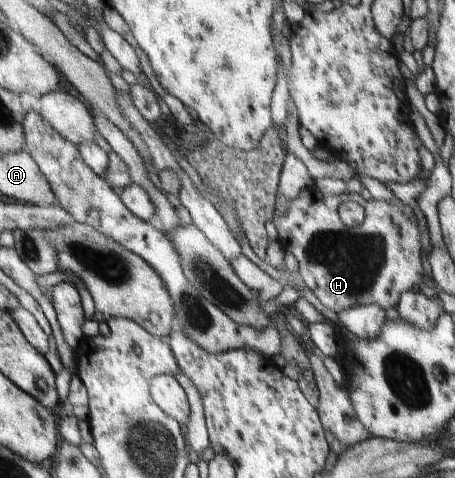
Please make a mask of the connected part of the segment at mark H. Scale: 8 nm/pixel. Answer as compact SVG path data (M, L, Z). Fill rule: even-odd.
M309 188L293 202L287 214L277 217L276 220L274 216L274 222L287 250L297 261L297 272L306 287L323 306L333 310L337 315L357 305L379 305L385 310L389 308L397 310L402 295L408 293L413 286L421 286L421 284L435 291L439 290L432 278L425 276L425 270L421 266L419 222L417 222L417 214L411 207L397 207L375 198L365 200L359 193L327 195L315 188ZM348 200L356 201L364 208L365 218L361 225L349 227L341 220L339 204Z

